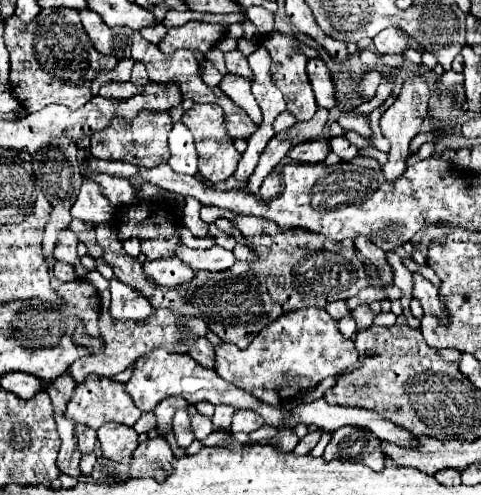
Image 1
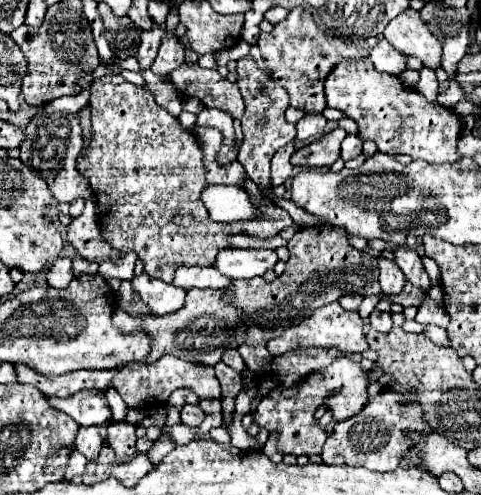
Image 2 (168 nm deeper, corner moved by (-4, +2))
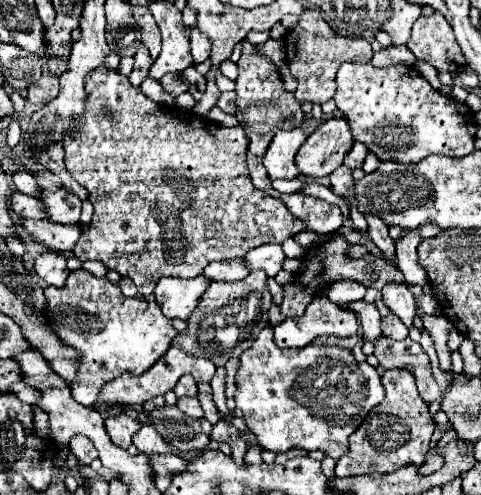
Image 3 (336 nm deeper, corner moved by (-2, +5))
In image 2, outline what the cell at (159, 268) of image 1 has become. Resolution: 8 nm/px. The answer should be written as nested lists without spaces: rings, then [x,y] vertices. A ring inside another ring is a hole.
[[[178,267],[176,269],[176,277],[174,277],[174,285],[178,287],[208,287],[208,289],[226,289],[230,287],[234,279],[222,275],[218,269],[214,267]]]

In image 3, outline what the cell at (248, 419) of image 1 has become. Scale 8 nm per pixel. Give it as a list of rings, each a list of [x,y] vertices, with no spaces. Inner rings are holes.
[[[264,328],[240,356],[236,386],[242,388],[244,420],[263,449],[275,453],[290,448],[322,450],[334,460],[348,450],[348,436],[360,420],[384,400],[378,370],[368,362],[356,362],[350,350],[316,344],[284,350],[274,344],[272,328]]]

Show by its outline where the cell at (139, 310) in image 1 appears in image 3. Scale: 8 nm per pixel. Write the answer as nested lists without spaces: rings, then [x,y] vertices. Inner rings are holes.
[[[202,276],[198,278],[160,278],[154,288],[156,304],[166,318],[188,320],[190,312],[196,308],[204,288],[210,282]]]

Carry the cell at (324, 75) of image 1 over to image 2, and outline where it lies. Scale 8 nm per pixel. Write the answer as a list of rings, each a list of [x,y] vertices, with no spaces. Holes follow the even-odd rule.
[[[342,61],[326,79],[326,103],[340,109],[358,125],[358,137],[376,143],[388,155],[410,155],[428,163],[454,163],[460,159],[456,143],[464,121],[438,101],[428,101],[414,87],[406,87],[400,77],[378,73],[372,61]]]

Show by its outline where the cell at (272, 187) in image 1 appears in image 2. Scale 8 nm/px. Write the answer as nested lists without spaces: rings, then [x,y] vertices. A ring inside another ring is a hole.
[[[288,143],[286,147],[278,149],[276,155],[272,157],[272,185],[282,185],[284,181],[288,181],[292,177],[294,167],[290,163],[290,157],[294,151],[296,151],[296,145]]]

